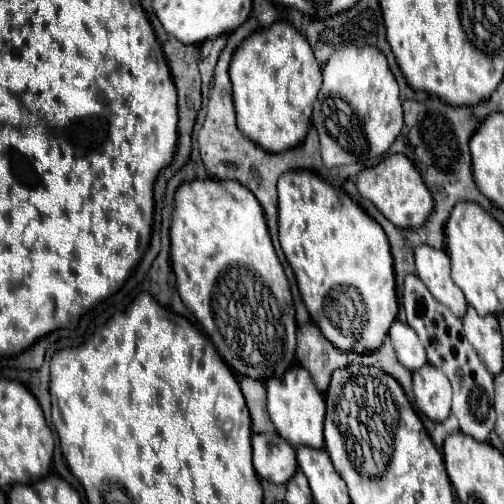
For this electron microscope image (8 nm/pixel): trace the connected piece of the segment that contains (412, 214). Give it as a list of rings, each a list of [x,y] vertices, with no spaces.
[[[388,155],[376,167],[364,169],[358,175],[356,185],[360,195],[366,197],[390,223],[400,229],[420,229],[434,209],[432,193],[428,191],[422,175],[406,155]]]

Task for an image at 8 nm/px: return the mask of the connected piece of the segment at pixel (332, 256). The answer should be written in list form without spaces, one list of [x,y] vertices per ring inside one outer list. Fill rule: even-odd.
[[[312,171],[284,173],[278,179],[278,199],[280,245],[294,269],[300,295],[310,311],[312,321],[340,351],[360,353],[360,347],[364,347],[366,353],[376,351],[384,343],[388,329],[398,315],[396,279],[386,233],[382,233],[382,227],[368,217],[366,211],[360,209],[344,191],[334,189]]]

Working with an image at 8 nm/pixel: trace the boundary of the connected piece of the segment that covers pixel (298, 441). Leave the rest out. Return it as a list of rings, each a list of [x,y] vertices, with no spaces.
[[[292,367],[286,371],[282,379],[270,379],[266,383],[266,405],[268,405],[268,417],[274,423],[276,431],[280,437],[290,441],[290,445],[300,447],[314,447],[322,449],[324,447],[324,413],[326,413],[326,403],[322,393],[316,389],[310,373],[302,367]]]

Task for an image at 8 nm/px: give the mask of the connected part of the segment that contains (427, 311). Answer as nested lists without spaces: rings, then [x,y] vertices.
[[[416,275],[406,277],[404,281],[404,311],[408,317],[408,325],[420,337],[430,365],[436,365],[452,385],[452,413],[460,421],[460,431],[474,437],[476,441],[488,441],[490,431],[496,423],[494,413],[494,387],[492,375],[478,359],[478,353],[472,349],[464,335],[462,321],[446,309],[446,305],[438,303],[432,293],[422,285]]]

